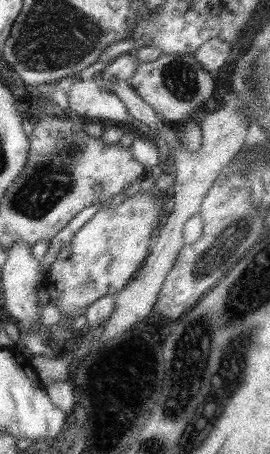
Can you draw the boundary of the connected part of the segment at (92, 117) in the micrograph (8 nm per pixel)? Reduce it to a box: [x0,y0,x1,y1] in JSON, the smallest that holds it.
[67,78,129,124]

